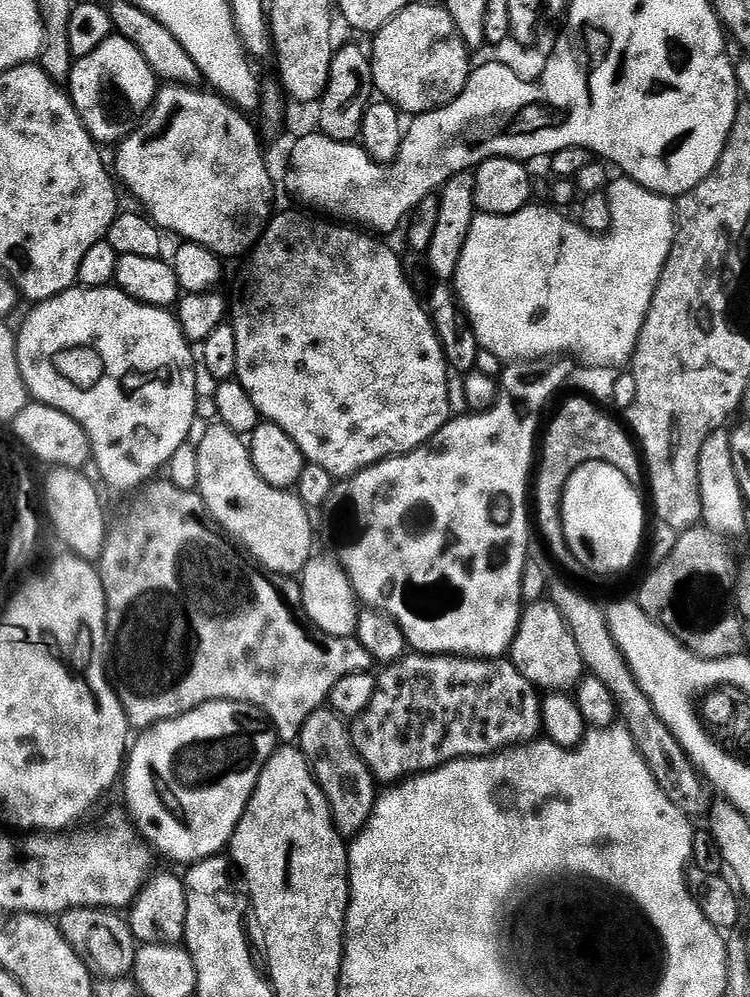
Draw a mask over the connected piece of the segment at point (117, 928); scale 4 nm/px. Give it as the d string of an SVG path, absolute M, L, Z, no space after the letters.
M72 908L69 912L60 913L58 927L74 954L78 954L93 977L100 980L123 980L131 973L138 941L127 919L119 911L107 908Z

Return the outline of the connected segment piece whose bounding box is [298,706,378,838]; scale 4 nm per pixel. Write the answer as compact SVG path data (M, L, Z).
M328 706L314 710L300 728L298 747L312 767L312 776L324 791L324 797L332 811L332 821L340 835L354 838L368 824L370 814L376 805L378 781L366 762L356 753L347 723Z

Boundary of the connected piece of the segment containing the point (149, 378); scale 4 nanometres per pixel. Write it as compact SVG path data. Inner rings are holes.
M73 286L49 300L39 301L36 308L18 328L16 353L18 370L22 374L28 395L33 401L53 407L56 411L68 415L85 431L91 448L91 459L96 460L100 476L116 492L128 492L139 489L157 475L156 471L183 446L192 432L192 423L196 420L196 372L192 369L193 345L185 338L177 317L167 308L155 308L149 304L139 304L125 292L115 286L107 288L85 288Z

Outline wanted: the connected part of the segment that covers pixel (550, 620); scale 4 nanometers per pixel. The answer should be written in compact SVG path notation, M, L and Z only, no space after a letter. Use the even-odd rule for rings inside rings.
M548 598L529 603L521 611L520 625L516 631L516 637L512 639L510 659L513 666L522 674L522 678L529 680L537 690L545 688L543 691L548 694L564 694L575 689L586 672L584 659L578 650L578 642L574 642L574 634L570 634L562 614Z

